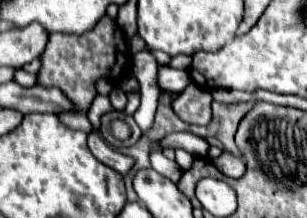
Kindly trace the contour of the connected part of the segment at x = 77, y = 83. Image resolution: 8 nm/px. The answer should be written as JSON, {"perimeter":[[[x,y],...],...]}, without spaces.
{"perimeter":[[[103,16],[91,32],[85,32],[85,36],[51,34],[49,42],[45,46],[45,52],[41,56],[41,68],[37,72],[35,84],[41,84],[45,88],[49,88],[49,86],[61,88],[61,92],[65,92],[65,96],[69,96],[69,100],[73,100],[73,112],[61,112],[61,116],[57,116],[57,118],[67,128],[89,134],[91,122],[87,118],[87,110],[89,110],[93,98],[97,96],[97,82],[101,78],[113,78],[113,80],[125,78],[129,68],[133,66],[131,62],[133,62],[133,56],[131,56],[127,38],[123,36],[123,32],[119,30],[119,26],[113,18]]]}

